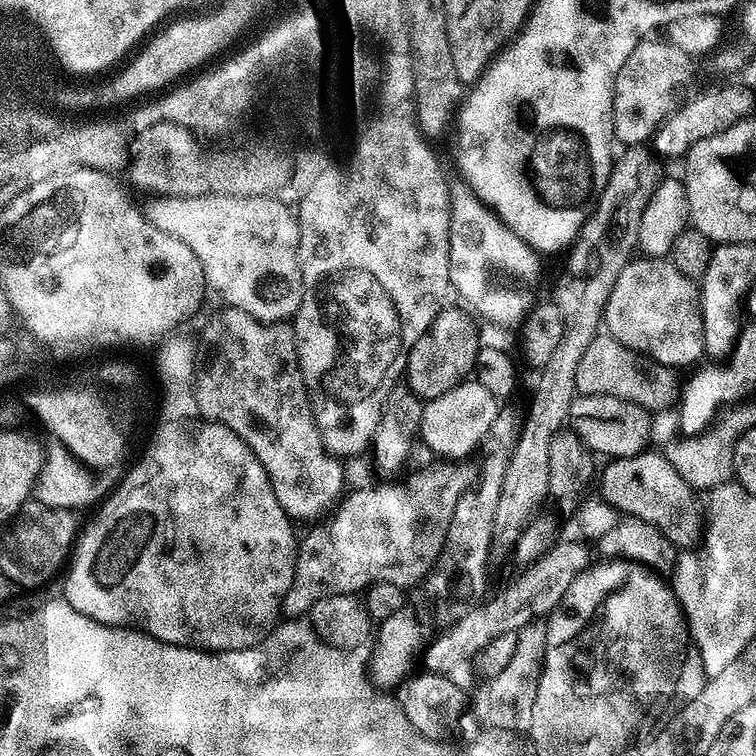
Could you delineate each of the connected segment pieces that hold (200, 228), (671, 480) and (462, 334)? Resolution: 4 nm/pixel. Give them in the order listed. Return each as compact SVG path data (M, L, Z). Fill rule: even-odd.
M271 195L269 200L230 200L224 196L204 196L204 197L168 197L153 199L153 204L146 208L146 215L152 221L152 225L158 230L169 232L171 236L177 236L182 242L186 242L186 246L190 246L190 250L194 250L194 258L198 258L198 262L202 262L202 270L204 271L204 282L209 289L212 288L230 304L235 311L245 312L255 320L261 320L266 324L275 324L277 322L288 322L299 313L301 305L304 303L304 272L300 268L300 255L295 253L296 248L296 227L292 222L292 217L288 215L287 203L280 201L275 195Z
M645 450L636 456L609 459L605 463L608 465L605 468L603 465L598 476L599 499L605 500L625 517L635 518L647 527L657 528L661 536L677 549L695 549L704 535L705 513L701 501L696 501L697 493L685 482L682 474L678 474L667 455L660 453L659 456L652 451Z
M453 306L447 307L444 312L441 313L425 336L416 337L415 344L413 344L412 348L408 351L406 387L408 387L419 400L425 402L439 400L447 391L468 380L469 377L473 375L476 366L476 354L482 347L480 332L476 329L477 321L473 319L463 307L460 307L461 309L452 307Z

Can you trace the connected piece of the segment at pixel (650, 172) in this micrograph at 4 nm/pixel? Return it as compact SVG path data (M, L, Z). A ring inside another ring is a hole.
M628 146L623 151L621 156L619 153L615 157L612 173L596 208L580 228L580 234L570 250L572 257L568 260L568 277L556 292L554 306L562 314L564 337L554 358L539 373L540 385L532 400L532 410L526 414L520 440L506 470L495 529L500 540L515 541L523 532L524 525L541 511L540 503L549 499L550 442L565 427L570 406L576 401L578 362L582 362L586 346L590 346L601 331L610 290L614 290L618 274L622 274L624 267L634 259L640 243L638 226L642 226L642 210L646 210L646 202L650 202L656 185L662 179L662 173L656 166L657 159L647 147Z

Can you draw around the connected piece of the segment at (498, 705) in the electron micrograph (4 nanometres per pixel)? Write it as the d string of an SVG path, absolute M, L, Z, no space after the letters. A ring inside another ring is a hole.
M533 619L516 633L516 646L510 662L487 681L487 688L476 700L474 711L485 729L496 728L497 733L524 734L532 727L536 709L540 675L544 673L544 651L548 645L548 625L543 619Z

